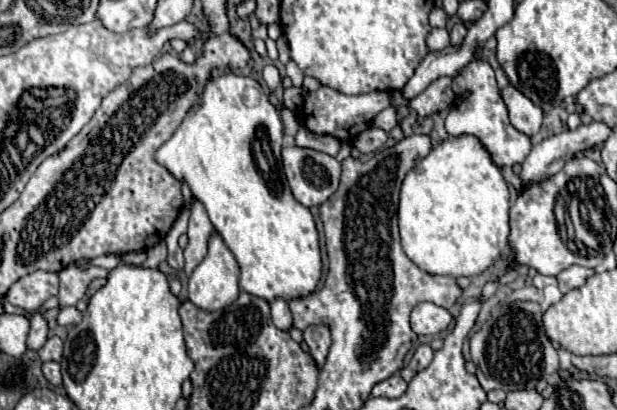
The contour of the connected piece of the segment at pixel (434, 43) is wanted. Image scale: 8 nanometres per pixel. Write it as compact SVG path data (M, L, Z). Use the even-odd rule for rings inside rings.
M432 29L426 39L426 45L430 51L442 51L448 43L450 43L450 37L446 29Z

